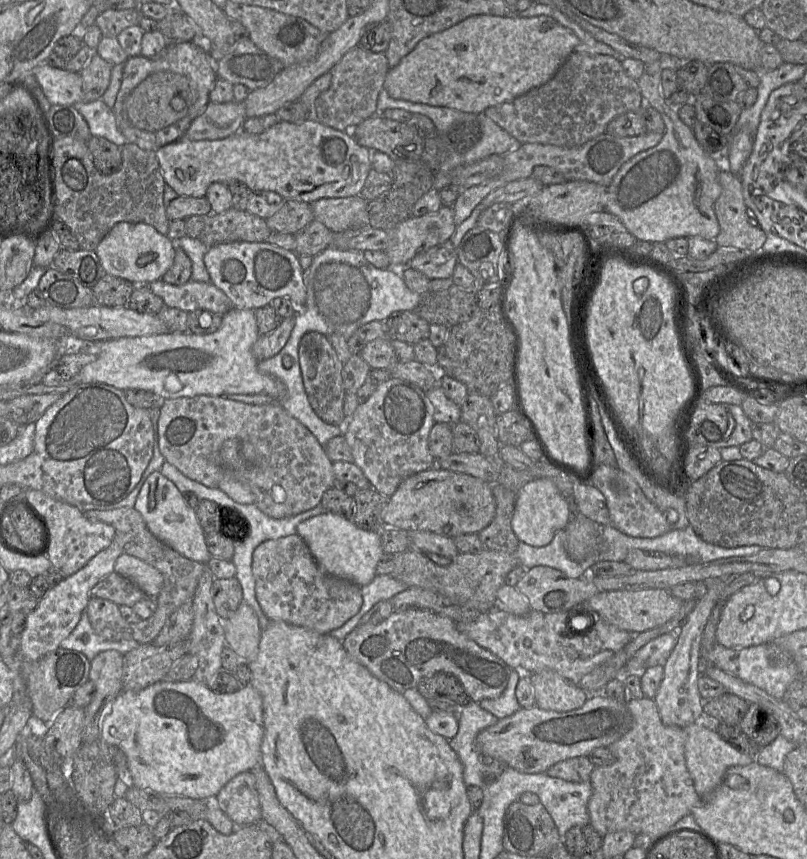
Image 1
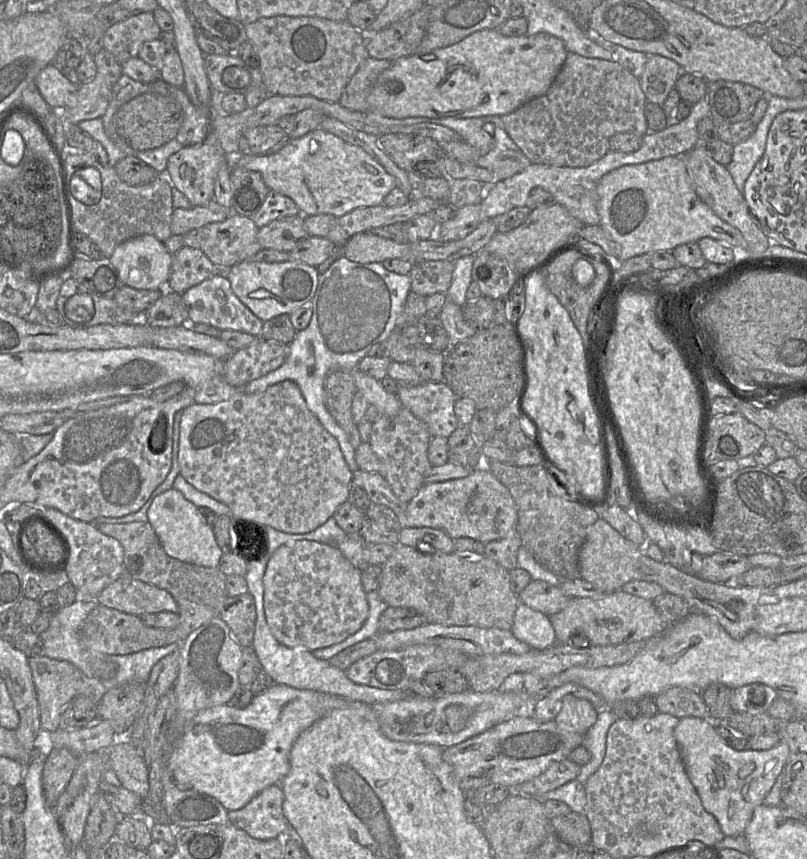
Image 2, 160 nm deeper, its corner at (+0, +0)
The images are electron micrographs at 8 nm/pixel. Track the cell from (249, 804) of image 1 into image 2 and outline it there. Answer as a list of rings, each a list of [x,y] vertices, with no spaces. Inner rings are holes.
[[[270,785],[243,808],[228,811],[229,822],[256,839],[284,838],[291,827],[283,813],[283,800],[280,785]]]

